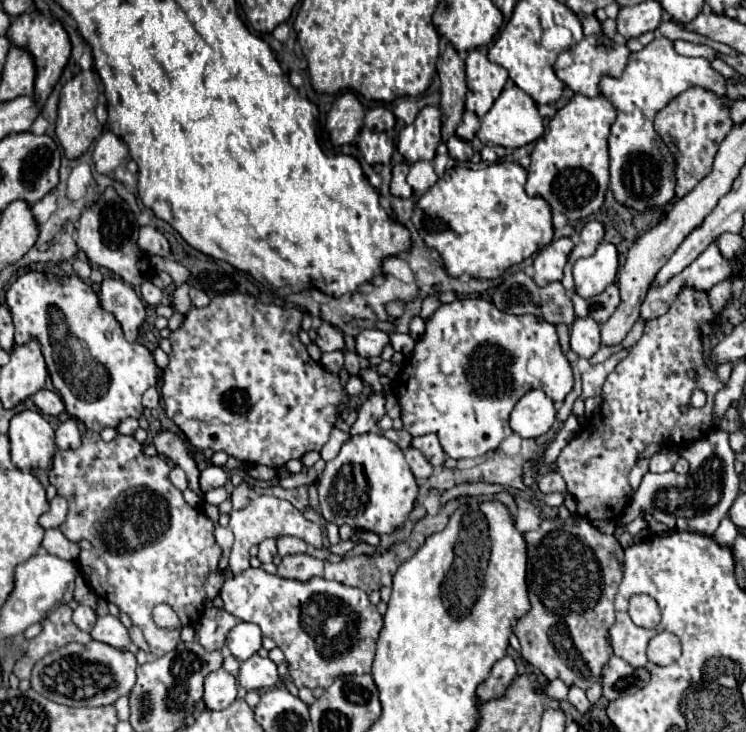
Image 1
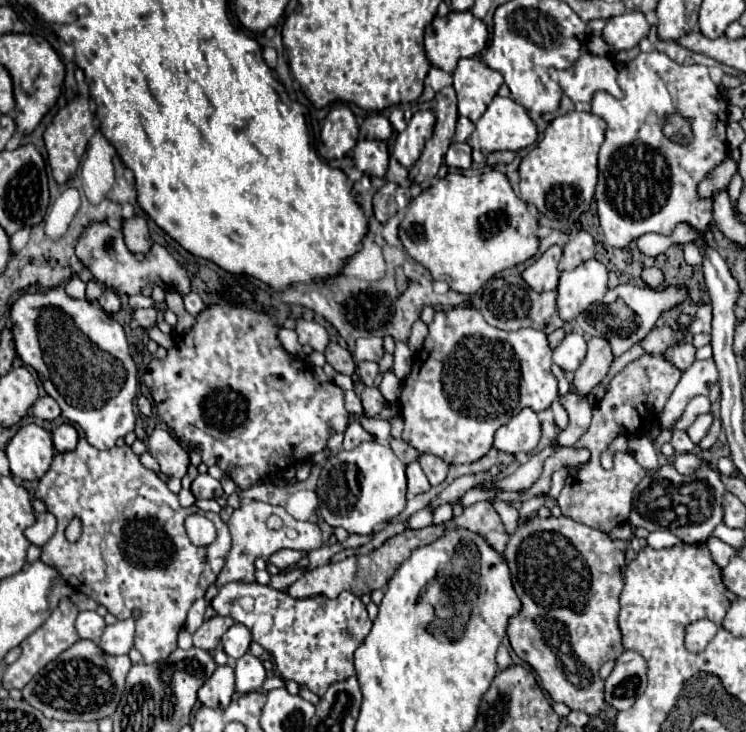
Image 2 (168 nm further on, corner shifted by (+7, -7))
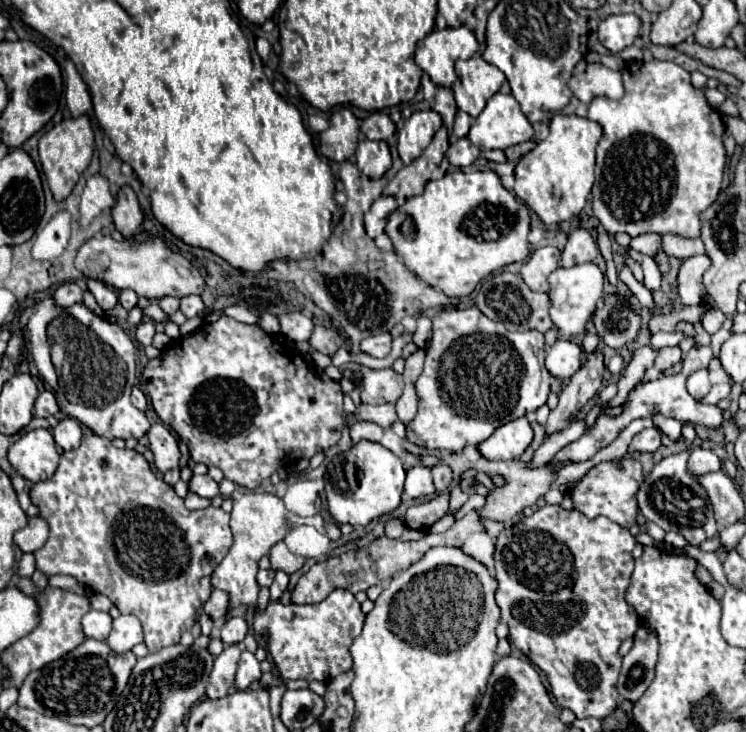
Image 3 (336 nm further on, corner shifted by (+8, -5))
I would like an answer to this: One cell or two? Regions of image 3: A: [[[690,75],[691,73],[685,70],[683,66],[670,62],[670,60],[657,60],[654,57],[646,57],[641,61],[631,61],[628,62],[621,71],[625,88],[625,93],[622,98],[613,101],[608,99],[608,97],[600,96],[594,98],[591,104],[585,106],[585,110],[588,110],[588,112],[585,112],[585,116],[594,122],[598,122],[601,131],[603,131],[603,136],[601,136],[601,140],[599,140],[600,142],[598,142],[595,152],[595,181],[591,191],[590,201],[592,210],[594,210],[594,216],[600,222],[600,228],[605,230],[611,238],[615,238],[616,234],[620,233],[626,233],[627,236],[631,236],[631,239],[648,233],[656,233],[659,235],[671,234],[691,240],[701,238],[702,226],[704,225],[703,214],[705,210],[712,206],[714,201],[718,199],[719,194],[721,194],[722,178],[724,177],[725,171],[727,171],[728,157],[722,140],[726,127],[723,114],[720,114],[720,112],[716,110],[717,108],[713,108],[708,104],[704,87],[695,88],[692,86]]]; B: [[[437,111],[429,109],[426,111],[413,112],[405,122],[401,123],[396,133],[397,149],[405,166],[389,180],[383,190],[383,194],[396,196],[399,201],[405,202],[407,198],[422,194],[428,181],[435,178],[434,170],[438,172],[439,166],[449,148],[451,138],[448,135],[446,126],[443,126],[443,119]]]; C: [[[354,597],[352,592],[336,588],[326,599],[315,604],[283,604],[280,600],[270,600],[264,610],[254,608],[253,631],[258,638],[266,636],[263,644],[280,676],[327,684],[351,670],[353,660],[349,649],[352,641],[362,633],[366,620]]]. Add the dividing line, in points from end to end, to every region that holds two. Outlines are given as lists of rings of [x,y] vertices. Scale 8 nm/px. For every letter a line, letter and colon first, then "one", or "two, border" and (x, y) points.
A: one
B: two, border (442, 125), (433, 134), (429, 144), (420, 155), (405, 165)
C: one

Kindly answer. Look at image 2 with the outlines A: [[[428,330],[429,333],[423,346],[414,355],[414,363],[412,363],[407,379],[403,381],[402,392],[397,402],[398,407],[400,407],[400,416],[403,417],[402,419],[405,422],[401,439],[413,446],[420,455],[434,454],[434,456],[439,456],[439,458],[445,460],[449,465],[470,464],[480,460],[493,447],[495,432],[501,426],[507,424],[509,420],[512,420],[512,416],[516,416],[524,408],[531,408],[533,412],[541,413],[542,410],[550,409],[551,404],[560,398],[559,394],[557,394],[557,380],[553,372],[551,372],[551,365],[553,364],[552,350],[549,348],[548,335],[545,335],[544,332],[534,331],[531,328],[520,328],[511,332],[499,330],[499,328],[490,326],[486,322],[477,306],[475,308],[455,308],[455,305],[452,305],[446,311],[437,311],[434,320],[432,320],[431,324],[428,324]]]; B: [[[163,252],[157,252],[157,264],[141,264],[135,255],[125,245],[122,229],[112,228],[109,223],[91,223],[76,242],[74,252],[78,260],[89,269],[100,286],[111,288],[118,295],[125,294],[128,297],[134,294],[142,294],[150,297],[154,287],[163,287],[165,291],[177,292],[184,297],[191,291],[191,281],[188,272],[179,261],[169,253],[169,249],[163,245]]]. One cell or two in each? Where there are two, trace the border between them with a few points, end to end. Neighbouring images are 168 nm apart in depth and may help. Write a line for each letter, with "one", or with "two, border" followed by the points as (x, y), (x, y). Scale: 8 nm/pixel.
A: one
B: one

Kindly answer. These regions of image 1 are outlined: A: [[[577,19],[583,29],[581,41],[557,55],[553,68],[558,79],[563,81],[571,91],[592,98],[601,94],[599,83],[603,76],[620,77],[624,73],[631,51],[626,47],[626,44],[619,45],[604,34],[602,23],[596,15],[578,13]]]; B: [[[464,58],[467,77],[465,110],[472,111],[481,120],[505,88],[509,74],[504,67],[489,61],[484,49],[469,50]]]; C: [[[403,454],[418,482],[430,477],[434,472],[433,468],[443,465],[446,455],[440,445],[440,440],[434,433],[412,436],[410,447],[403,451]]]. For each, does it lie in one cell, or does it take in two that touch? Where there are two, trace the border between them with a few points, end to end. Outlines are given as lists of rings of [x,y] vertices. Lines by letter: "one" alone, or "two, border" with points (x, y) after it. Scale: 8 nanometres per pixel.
A: one
B: one
C: two, border (410, 446), (417, 448), (433, 467)

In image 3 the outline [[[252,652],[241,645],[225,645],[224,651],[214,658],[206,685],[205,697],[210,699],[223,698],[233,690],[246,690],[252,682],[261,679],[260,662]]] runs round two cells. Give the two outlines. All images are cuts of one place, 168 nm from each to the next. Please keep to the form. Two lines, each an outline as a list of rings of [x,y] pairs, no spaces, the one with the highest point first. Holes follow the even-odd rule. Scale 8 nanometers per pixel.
[[[225,645],[224,651],[214,658],[213,670],[211,670],[206,685],[205,697],[210,699],[223,698],[233,690],[242,651],[241,645]]]
[[[243,649],[241,652],[235,674],[234,690],[246,690],[252,682],[256,682],[261,679],[261,665],[254,655],[255,654],[248,652],[246,649]]]

